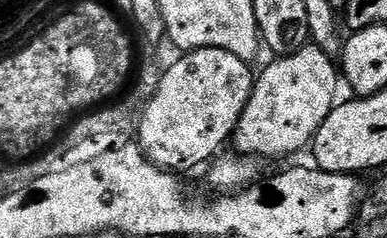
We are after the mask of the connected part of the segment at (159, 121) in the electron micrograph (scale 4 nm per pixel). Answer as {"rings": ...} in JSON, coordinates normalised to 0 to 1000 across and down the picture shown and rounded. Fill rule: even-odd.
{"rings":[[[561,193],[483,214],[444,282],[426,290],[406,382],[359,483],[362,584],[357,609],[375,664],[437,723],[496,714],[545,685],[571,643],[579,592],[610,559],[610,525],[651,399],[656,294],[618,244],[607,206],[576,210]]]}

